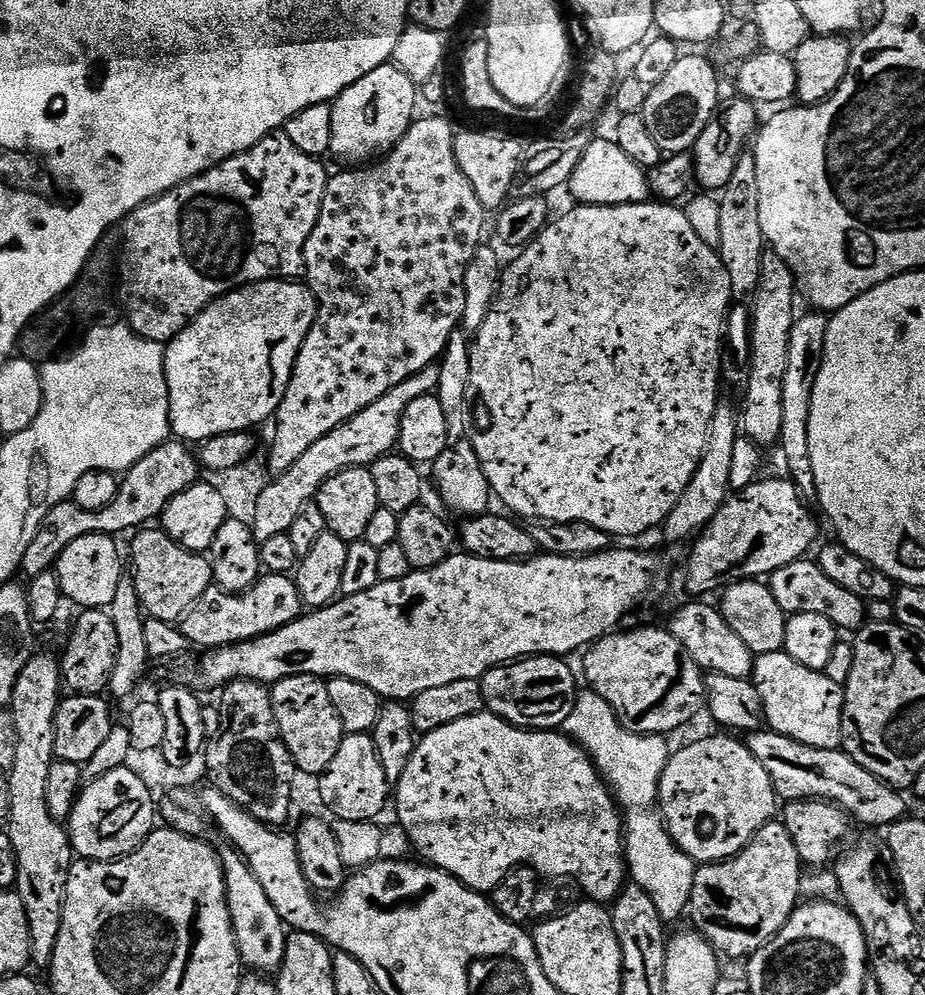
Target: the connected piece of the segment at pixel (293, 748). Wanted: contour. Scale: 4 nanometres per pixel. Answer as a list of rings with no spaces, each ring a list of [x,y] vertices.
[[[291,676],[271,685],[272,705],[278,722],[278,730],[286,750],[290,750],[297,769],[312,778],[319,778],[334,762],[338,748],[342,746],[345,730],[334,702],[330,702],[330,690],[319,676]]]

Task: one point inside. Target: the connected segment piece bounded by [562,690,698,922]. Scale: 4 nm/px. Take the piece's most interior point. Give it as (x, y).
(632, 766)

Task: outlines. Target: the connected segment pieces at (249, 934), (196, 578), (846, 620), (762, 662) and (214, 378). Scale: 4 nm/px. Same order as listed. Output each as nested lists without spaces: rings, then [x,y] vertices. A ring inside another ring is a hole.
[[[224,846],[224,849],[221,847],[218,855],[220,864],[224,868],[228,909],[241,961],[247,967],[249,964],[252,967],[249,969],[255,970],[257,973],[275,973],[286,954],[289,929],[278,914],[278,910],[274,910],[274,902],[270,902],[270,898],[266,898],[266,890],[262,890],[262,882],[258,882],[258,878],[254,878],[247,859],[231,846]]]
[[[156,526],[145,527],[131,537],[133,540],[130,575],[136,582],[140,606],[145,613],[153,620],[175,625],[183,620],[185,614],[194,606],[194,602],[198,602],[198,598],[202,598],[202,594],[206,594],[206,590],[213,587],[212,562],[207,555],[186,550],[159,527],[152,527]]]
[[[805,558],[795,560],[786,566],[782,566],[770,577],[770,587],[774,598],[778,598],[778,606],[786,614],[801,612],[802,614],[822,614],[822,618],[830,618],[838,630],[844,628],[849,634],[855,633],[864,627],[866,623],[866,604],[858,598],[858,594],[850,594],[838,582],[832,581],[827,574],[820,569],[815,559]]]
[[[781,650],[774,654],[756,656],[750,677],[762,698],[767,727],[778,734],[794,738],[818,750],[834,750],[842,744],[842,714],[844,689],[830,682],[823,672],[815,672],[790,658]]]
[[[264,280],[260,284],[247,284],[245,288],[237,288],[234,292],[228,292],[225,296],[209,304],[208,307],[203,308],[183,332],[172,337],[164,354],[164,373],[168,387],[168,423],[171,435],[184,442],[193,442],[192,440],[203,442],[215,436],[225,436],[231,432],[256,430],[259,424],[266,423],[272,415],[275,417],[282,406],[286,386],[290,386],[290,378],[296,369],[298,354],[307,342],[308,335],[315,328],[317,319],[316,297],[312,295],[311,288],[291,280]]]

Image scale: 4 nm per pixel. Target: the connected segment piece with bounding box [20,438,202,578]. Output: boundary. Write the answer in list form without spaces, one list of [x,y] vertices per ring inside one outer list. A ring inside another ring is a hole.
[[[172,438],[160,444],[150,454],[146,454],[133,468],[123,473],[120,480],[120,489],[110,502],[110,506],[102,506],[100,512],[87,512],[82,510],[71,499],[66,499],[40,524],[38,534],[34,534],[34,542],[26,546],[26,554],[22,558],[20,568],[28,578],[53,571],[56,560],[70,546],[70,542],[78,542],[78,538],[86,538],[90,534],[117,534],[116,532],[128,532],[141,527],[140,520],[152,522],[164,513],[164,508],[175,496],[182,494],[191,484],[197,483],[201,479],[201,465],[198,463],[198,456],[192,452],[187,443],[179,439]],[[132,528],[132,529],[131,529]]]

